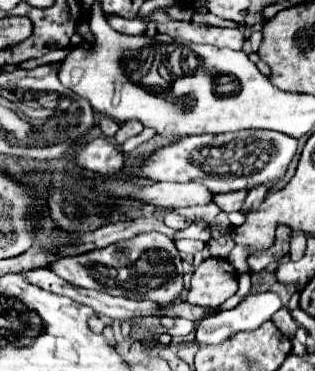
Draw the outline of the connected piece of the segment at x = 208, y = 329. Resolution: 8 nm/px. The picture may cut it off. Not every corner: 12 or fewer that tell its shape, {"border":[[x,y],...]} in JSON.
{"border":[[277,293],[247,295],[235,309],[203,319],[199,345],[257,329],[285,307]]}

